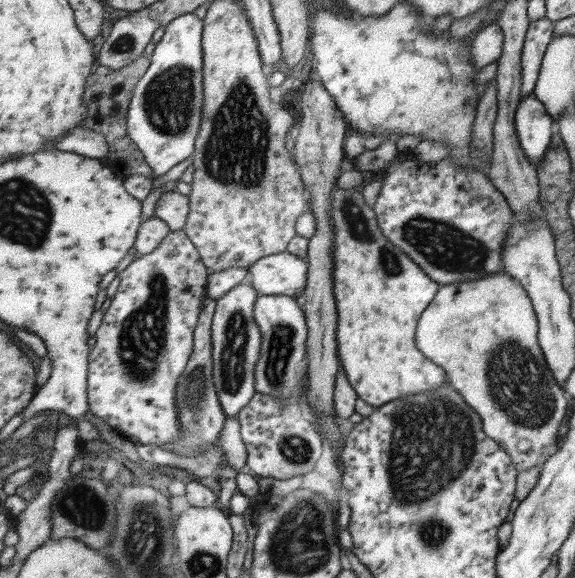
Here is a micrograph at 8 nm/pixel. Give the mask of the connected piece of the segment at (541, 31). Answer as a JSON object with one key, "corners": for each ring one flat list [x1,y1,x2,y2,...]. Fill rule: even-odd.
{"corners":[[547,16,543,20,530,22,523,47,523,87,521,87,521,100,527,94,535,92,536,84,542,67,543,57,547,47,554,37,555,22]]}

